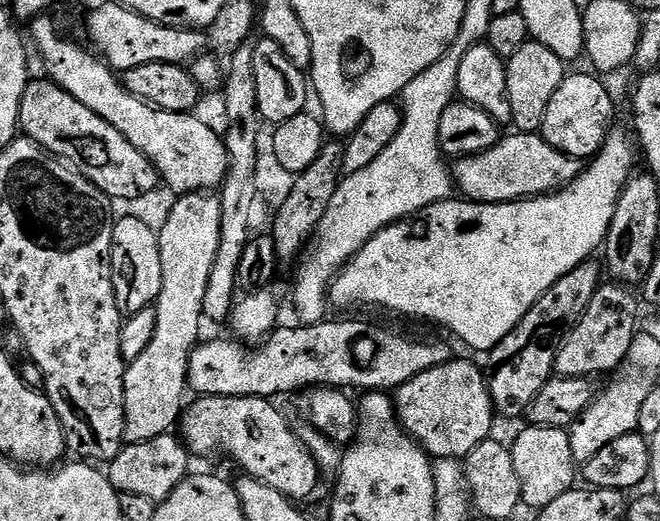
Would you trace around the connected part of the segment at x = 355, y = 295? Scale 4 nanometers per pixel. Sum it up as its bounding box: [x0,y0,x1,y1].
[331,130,636,354]

